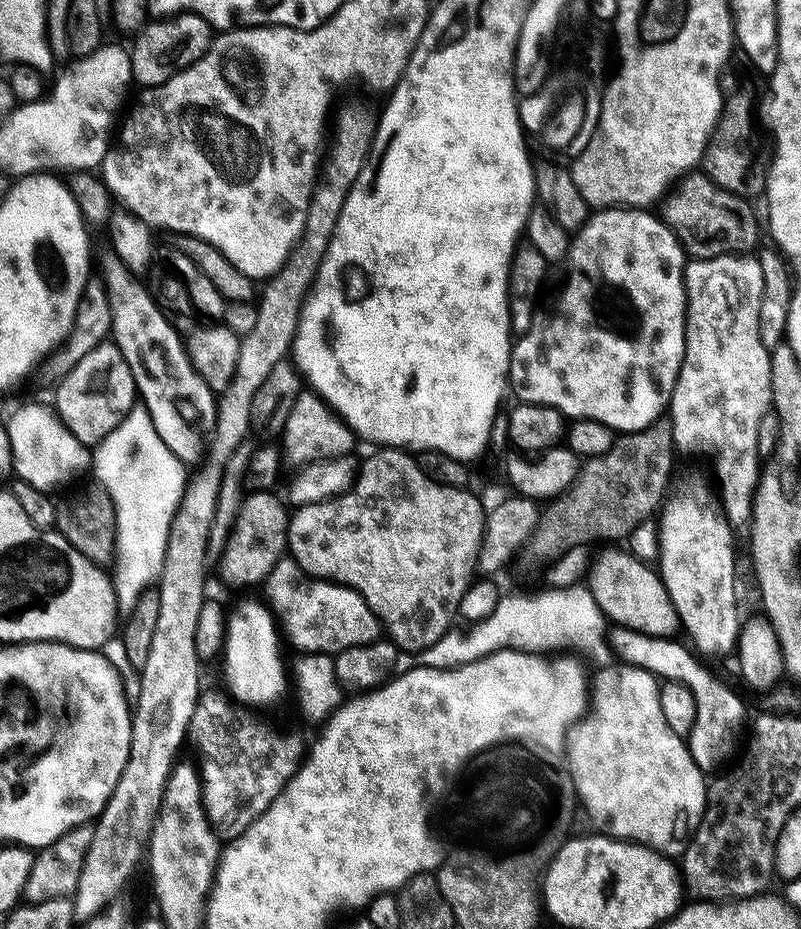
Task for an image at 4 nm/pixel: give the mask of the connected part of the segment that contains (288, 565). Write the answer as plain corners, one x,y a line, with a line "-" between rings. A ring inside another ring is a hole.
281,558
263,580
263,588
263,599
283,639
288,639
300,654
335,654
350,646
366,646
381,639
379,618
354,589
345,584
307,576
296,560

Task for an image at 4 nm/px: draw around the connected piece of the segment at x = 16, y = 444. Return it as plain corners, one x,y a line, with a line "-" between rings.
24,404
6,421
10,446
12,447
12,470
19,479
30,482
30,486
38,486
38,490
48,492
59,484
68,484
84,467
89,467
90,452
85,445
74,438
71,430
60,421
59,415
51,407
44,404

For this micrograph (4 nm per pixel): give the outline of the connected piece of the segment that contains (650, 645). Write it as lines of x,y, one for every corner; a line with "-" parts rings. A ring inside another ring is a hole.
616,626
611,629
613,632
609,634
608,640
612,643
614,651
620,655
619,659
623,663
631,664
634,668
645,668
647,672
655,673
656,660
664,660
664,668
667,679
678,680
687,687
694,694
694,702
696,703
696,717
694,718
694,726
692,727
692,733
686,737
686,743
690,754
694,758
694,762
700,771
705,774
715,773
717,770
723,769
728,759
732,756
732,751
736,748
736,743
740,740
740,731
745,731
746,720
744,724
744,704
740,701
740,696
732,688
727,688
718,677
712,673
707,672
698,661
695,660
697,657
694,655
691,647
683,648
679,644
679,639
676,638
665,638
663,636
645,636
643,632
634,632
623,626

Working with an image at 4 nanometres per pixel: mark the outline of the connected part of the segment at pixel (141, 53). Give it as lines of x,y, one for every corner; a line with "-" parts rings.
186,12
179,16
156,18
145,23
139,32
135,33
130,59
132,62
132,79
144,88
155,88
164,84
181,72
198,62
212,47
214,29
200,16

